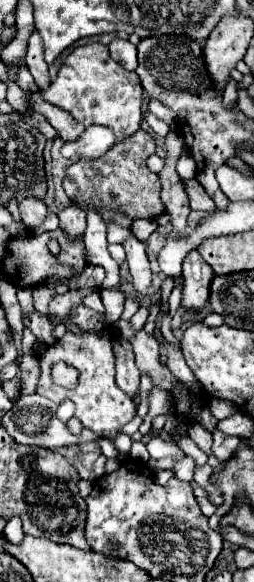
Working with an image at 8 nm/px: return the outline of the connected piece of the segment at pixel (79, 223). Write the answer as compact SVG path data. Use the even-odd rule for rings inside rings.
M69 204L59 210L59 226L69 234L69 236L83 236L85 232L85 210L79 204Z

